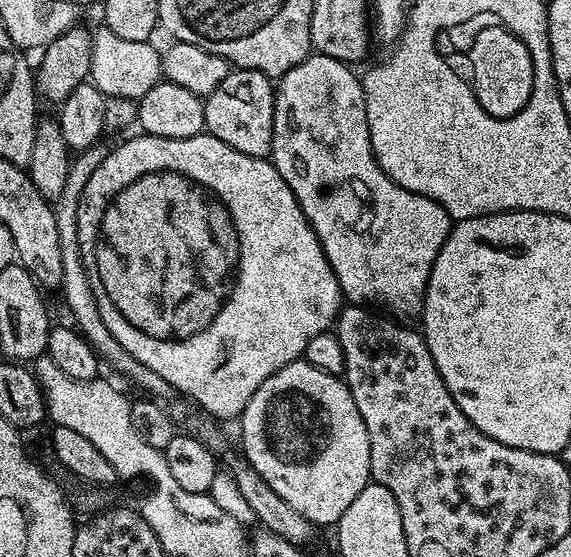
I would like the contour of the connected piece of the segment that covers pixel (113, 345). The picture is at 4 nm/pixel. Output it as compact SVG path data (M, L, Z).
M99 146L89 147L88 150L71 156L72 164L66 173L66 185L60 196L54 200L54 210L58 221L58 249L62 253L62 277L58 291L59 294L64 294L64 303L68 306L69 313L72 314L73 320L71 319L71 322L76 330L96 350L96 354L107 366L109 363L114 370L121 371L128 379L133 379L144 390L141 392L155 397L157 400L166 401L164 399L177 398L178 393L172 388L170 381L162 381L162 377L158 377L158 373L154 373L154 369L146 369L146 365L142 365L142 361L130 357L130 353L126 353L126 349L122 349L122 345L118 345L118 341L114 341L114 333L110 333L110 329L106 329L106 325L102 321L102 313L98 313L98 301L94 301L94 293L90 289L90 277L86 277L82 249L78 245L78 205L82 193L86 189L86 181L90 181L90 177L94 177L94 169L98 169L98 165L102 165L104 160L105 152L100 150Z

